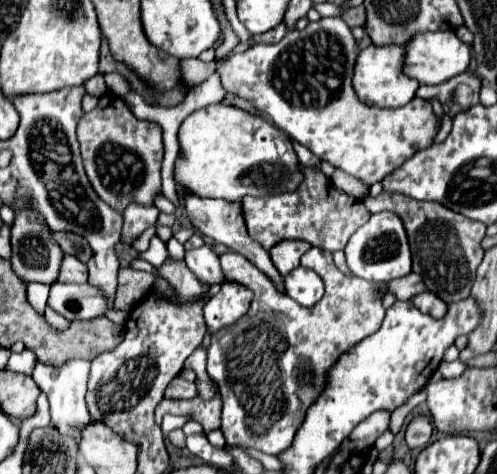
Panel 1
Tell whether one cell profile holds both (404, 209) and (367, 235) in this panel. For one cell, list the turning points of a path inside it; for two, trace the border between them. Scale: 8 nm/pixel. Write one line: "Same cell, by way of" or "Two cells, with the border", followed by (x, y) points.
Two cells, with the border (372, 214), (390, 211), (401, 219), (402, 224), (405, 226), (411, 250), (412, 272)

